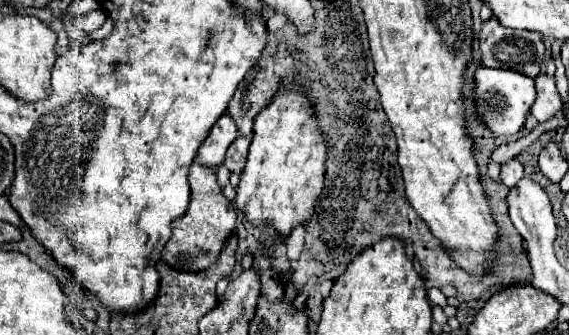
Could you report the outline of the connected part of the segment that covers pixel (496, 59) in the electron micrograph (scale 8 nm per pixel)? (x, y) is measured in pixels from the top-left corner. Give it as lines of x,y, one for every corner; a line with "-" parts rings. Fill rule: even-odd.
491,17
481,33
479,33
479,41
481,41
481,67
495,67
495,69
513,69
519,71
523,75
529,77
537,77
543,69
545,63
545,45
541,41
539,33
531,33
531,31
511,31
511,29
503,29
499,25
499,21
495,21
495,17

